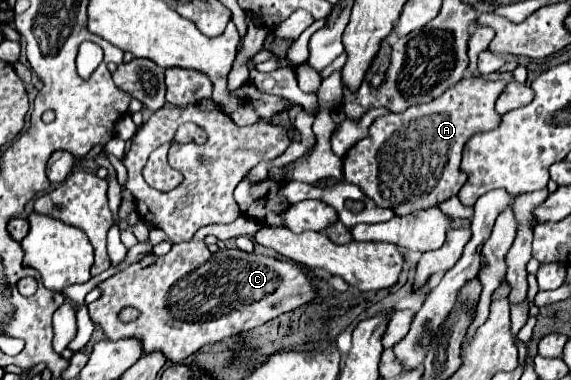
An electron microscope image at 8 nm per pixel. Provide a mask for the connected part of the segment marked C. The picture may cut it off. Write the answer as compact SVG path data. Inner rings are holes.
M209 226L201 228L189 242L173 244L165 256L157 256L151 252L143 260L129 264L125 270L97 284L101 296L93 304L89 304L89 316L95 322L95 326L99 326L109 340L137 338L143 344L143 354L161 352L167 356L169 362L183 362L187 356L191 356L207 344L229 340L239 332L261 326L267 320L283 312L291 312L315 298L315 290L311 288L307 274L295 264L279 262L269 256L247 254L237 248L219 250L211 254L203 244L203 238L207 234ZM125 306L135 306L137 310L141 310L141 316L135 322L121 324L117 320L117 314Z

